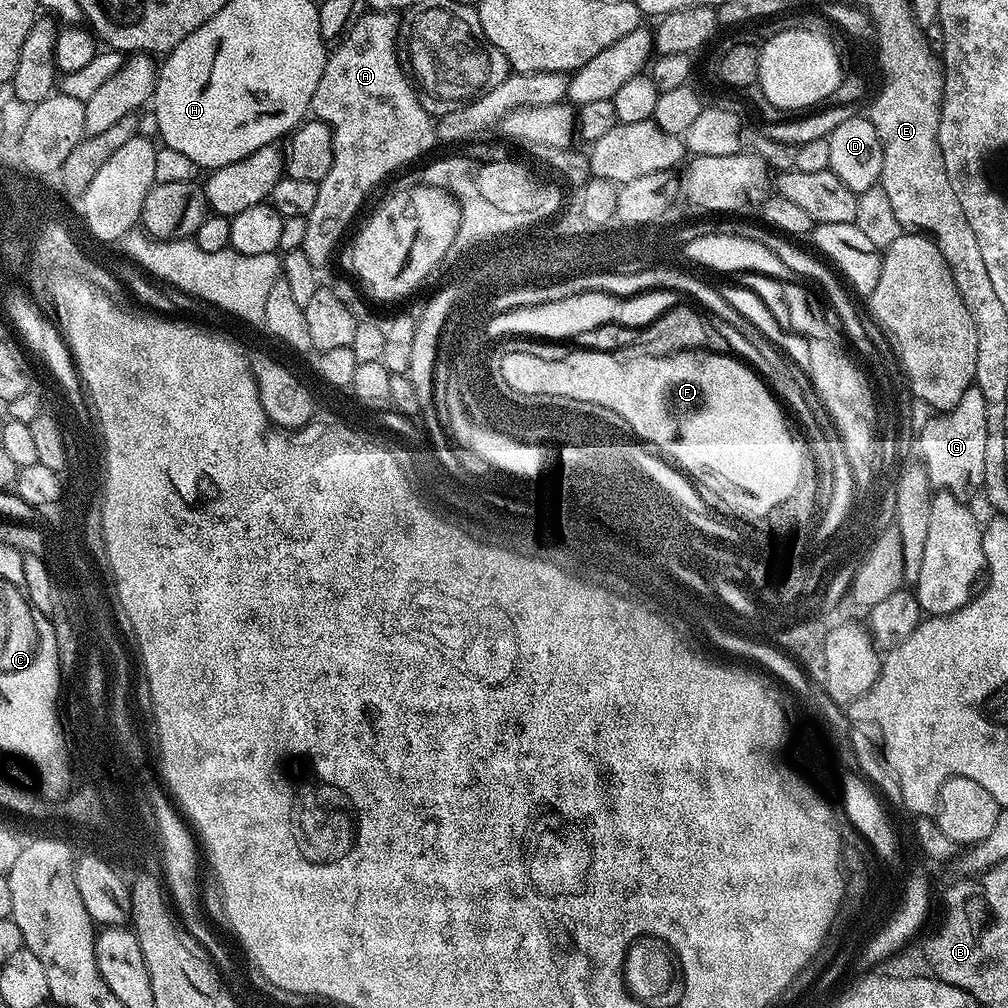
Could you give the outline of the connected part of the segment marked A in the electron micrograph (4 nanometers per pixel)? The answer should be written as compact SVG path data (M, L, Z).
M365 11L363 16L349 28L343 40L328 52L322 78L318 78L318 90L314 90L311 115L321 120L332 130L332 161L328 163L326 178L317 184L318 198L314 210L303 221L304 241L302 247L306 258L314 262L320 270L332 256L336 243L344 236L344 231L352 224L352 219L360 212L364 199L387 178L391 172L399 170L403 164L416 160L424 148L434 124L430 113L420 104L415 87L404 71L398 55L400 20L394 12Z

